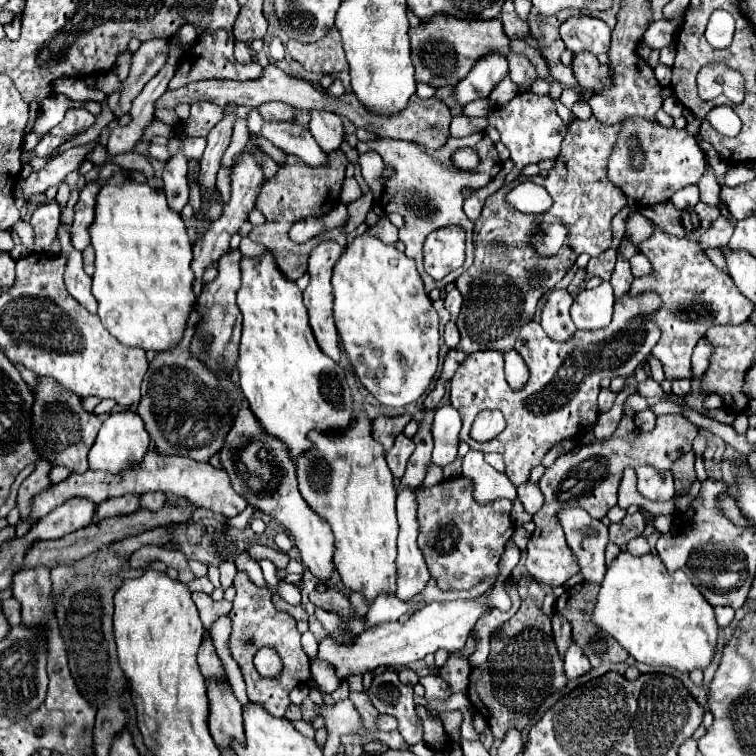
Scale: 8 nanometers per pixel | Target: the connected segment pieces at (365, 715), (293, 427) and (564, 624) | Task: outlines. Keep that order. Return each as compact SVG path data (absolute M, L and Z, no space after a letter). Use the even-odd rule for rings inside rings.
M349 692L349 700L355 704L355 708L357 708L359 716L361 716L363 726L365 726L365 728L369 728L369 730L375 730L373 720L377 718L377 714L379 714L379 712L373 708L373 704L371 704L369 696L367 696L365 692Z
M273 256L241 260L237 306L243 314L243 338L237 360L241 390L263 430L281 440L291 460L297 460L297 456L313 448L307 438L311 430L335 432L351 424L353 400L345 370L317 348L301 290L279 272Z
M553 614L551 618L553 622L553 640L555 640L555 646L559 650L559 654L563 656L571 644L571 628L569 628L569 622L557 614Z

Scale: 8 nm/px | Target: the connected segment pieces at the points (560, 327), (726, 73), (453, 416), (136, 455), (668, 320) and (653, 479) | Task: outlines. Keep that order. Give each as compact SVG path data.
M553 290L547 294L545 306L541 310L541 328L555 342L569 340L569 336L573 336L573 332L577 330L569 316L571 304L573 298L567 290Z
M707 64L697 74L697 90L701 100L713 100L723 94L733 104L741 104L745 94L745 80L737 70L725 64Z
M441 406L435 410L435 420L431 426L435 448L433 462L439 466L447 466L457 460L457 444L459 444L461 418L459 412L451 406Z
M123 410L123 412L113 412L101 426L99 436L89 452L89 468L91 470L109 470L109 472L119 472L121 468L129 468L129 464L135 464L141 460L147 452L149 446L149 434L143 426L143 420L137 412L133 410Z
M655 225L652 235L641 242L638 249L651 260L657 276L635 278L631 284L631 294L655 290L663 300L663 308L657 312L655 318L663 334L651 354L661 362L667 380L677 378L691 380L693 378L691 352L697 340L701 340L711 326L719 324L735 326L747 322L753 312L753 306L749 304L749 300L745 300L745 296L741 296L733 280L719 268L715 268L711 260L701 250L697 250L697 244L687 238L667 234Z
M641 466L635 472L637 472L637 490L647 500L665 502L675 496L673 476L669 470L655 470L649 466Z

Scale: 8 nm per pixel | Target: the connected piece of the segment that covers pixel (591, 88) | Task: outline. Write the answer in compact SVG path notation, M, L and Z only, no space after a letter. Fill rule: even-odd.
M583 52L581 56L573 58L573 72L575 72L575 78L579 80L581 88L585 88L591 94L597 94L611 84L609 66L601 64L589 52Z

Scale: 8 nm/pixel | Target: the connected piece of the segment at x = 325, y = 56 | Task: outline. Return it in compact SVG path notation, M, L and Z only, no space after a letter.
M331 28L321 42L313 42L307 46L295 40L289 40L287 52L293 60L301 62L307 72L339 76L341 70L349 68L337 28Z

